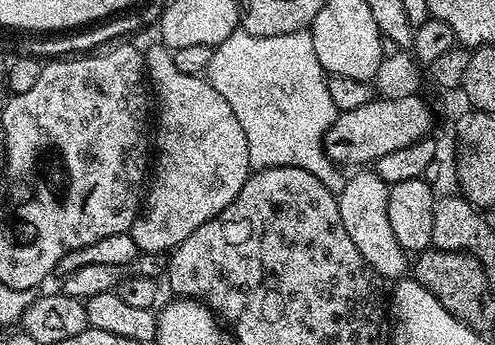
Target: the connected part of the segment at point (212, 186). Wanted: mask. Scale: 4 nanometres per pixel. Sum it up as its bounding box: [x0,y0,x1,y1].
[129,41,253,253]

